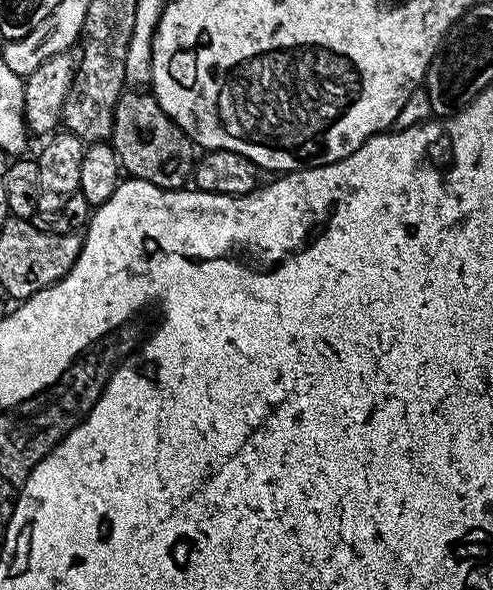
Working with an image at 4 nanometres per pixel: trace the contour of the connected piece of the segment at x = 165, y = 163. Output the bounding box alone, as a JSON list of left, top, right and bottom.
[110,92,198,190]

